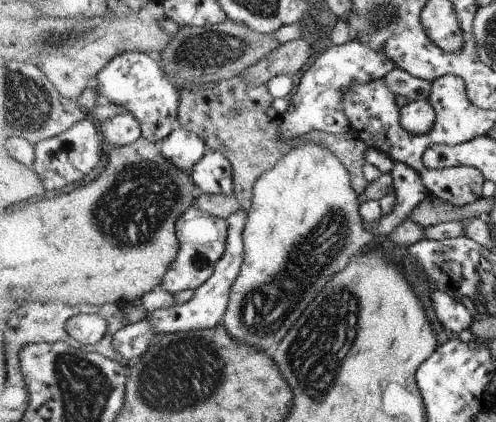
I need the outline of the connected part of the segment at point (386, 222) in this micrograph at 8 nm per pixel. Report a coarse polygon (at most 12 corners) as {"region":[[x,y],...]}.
{"region":[[395,161],[390,174],[396,207],[379,225],[381,237],[395,231],[429,194],[417,171]]}

